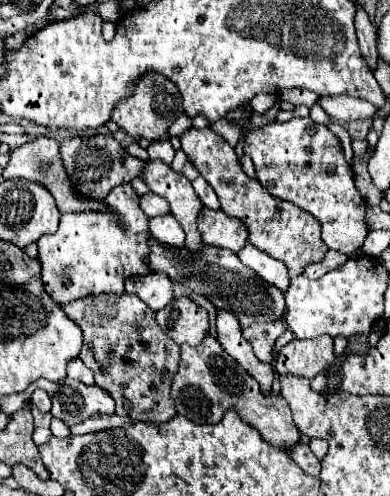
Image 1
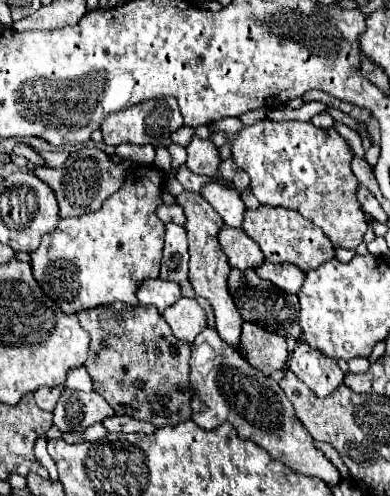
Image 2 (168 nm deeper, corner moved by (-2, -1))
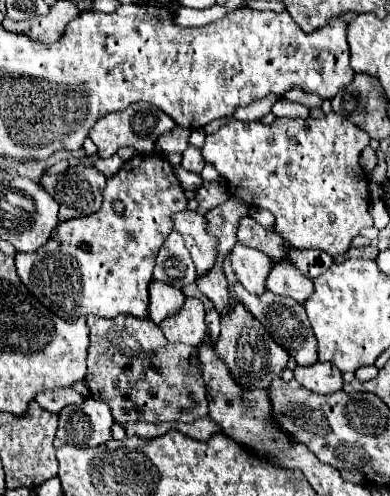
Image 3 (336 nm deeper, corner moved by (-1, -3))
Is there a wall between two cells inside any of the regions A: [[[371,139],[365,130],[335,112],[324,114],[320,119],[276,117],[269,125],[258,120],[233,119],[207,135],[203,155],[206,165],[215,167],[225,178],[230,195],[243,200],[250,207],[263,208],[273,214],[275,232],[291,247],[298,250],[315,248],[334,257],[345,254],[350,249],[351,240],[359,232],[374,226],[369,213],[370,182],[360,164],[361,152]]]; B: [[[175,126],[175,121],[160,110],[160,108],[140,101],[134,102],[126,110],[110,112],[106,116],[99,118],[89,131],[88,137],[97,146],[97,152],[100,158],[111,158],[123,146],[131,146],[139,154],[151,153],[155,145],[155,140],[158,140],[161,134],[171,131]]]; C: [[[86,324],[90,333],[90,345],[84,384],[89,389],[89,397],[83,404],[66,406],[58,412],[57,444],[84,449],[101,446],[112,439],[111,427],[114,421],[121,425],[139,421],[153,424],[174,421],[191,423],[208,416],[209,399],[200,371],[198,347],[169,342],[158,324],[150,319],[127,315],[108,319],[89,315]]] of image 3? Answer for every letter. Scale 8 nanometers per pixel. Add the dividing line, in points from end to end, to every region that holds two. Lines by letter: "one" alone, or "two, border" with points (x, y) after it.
A: one
B: one
C: two, border (89, 397), (103, 401), (108, 406), (114, 420)

